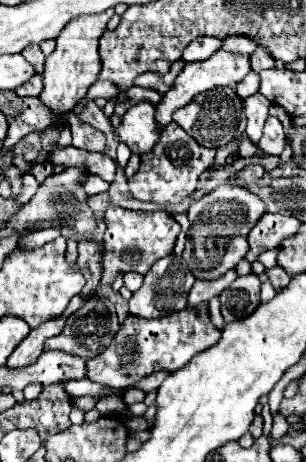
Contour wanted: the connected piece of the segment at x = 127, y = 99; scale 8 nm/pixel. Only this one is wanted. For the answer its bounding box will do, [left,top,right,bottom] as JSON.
[114,86,163,116]

